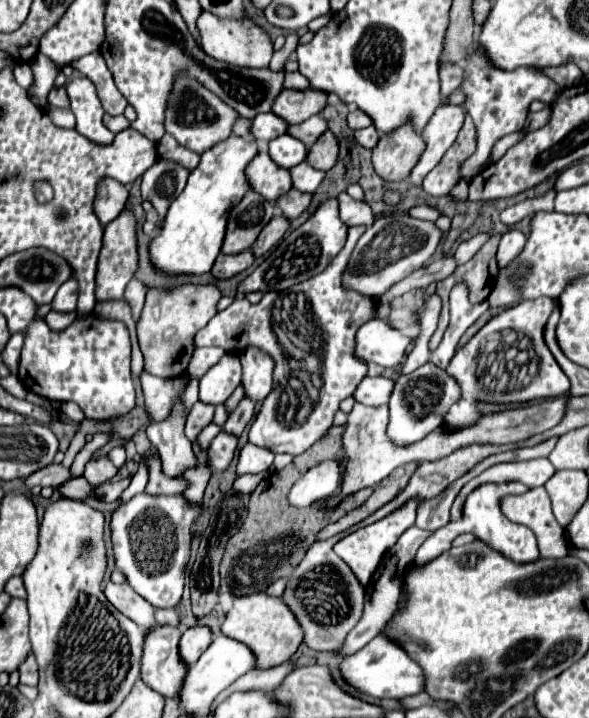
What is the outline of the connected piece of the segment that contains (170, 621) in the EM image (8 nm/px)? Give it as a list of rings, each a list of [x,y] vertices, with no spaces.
[[[156,610],[156,622],[160,626],[174,626],[174,628],[180,626],[176,610]]]

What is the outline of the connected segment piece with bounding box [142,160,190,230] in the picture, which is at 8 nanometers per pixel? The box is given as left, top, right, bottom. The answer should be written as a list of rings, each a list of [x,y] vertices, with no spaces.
[[[156,160],[144,174],[142,174],[142,198],[150,200],[154,210],[158,212],[156,230],[160,230],[162,220],[166,216],[166,208],[172,204],[176,194],[180,194],[186,186],[188,170],[170,164],[164,160]]]

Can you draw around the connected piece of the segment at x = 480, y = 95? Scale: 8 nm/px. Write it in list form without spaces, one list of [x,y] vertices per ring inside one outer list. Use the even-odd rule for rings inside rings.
[[[474,46],[474,52],[470,54],[468,64],[464,68],[464,82],[460,86],[460,90],[466,96],[462,106],[472,116],[476,126],[476,138],[478,138],[476,152],[462,164],[460,172],[464,180],[472,180],[474,176],[478,176],[478,172],[482,172],[488,166],[492,148],[502,136],[522,130],[524,120],[528,116],[528,106],[534,100],[552,104],[560,92],[558,84],[552,78],[548,78],[540,68],[530,66],[530,68],[516,68],[514,72],[500,72],[500,68],[488,66],[486,60],[478,56],[482,54],[478,54],[478,46]]]

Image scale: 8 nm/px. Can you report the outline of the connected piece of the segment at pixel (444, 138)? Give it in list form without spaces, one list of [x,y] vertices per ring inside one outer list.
[[[442,104],[436,108],[434,116],[422,130],[422,140],[426,144],[424,152],[418,158],[418,164],[412,168],[408,182],[412,186],[422,186],[422,180],[426,174],[436,168],[436,164],[442,160],[442,156],[448,152],[448,148],[454,144],[458,130],[464,122],[464,110],[460,106]]]

